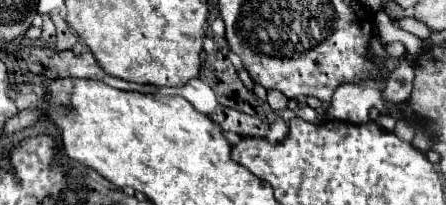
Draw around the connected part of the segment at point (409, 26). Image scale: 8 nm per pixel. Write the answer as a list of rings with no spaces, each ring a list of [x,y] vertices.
[[[406,16],[406,18],[402,18],[400,22],[400,28],[402,30],[406,30],[406,32],[410,32],[410,34],[414,34],[414,36],[418,36],[420,40],[426,40],[428,36],[430,36],[430,28],[426,28],[426,24],[422,24],[422,22],[418,22],[418,20],[414,20],[412,16]]]

